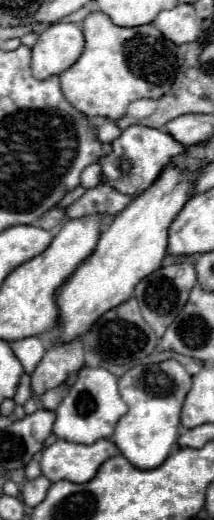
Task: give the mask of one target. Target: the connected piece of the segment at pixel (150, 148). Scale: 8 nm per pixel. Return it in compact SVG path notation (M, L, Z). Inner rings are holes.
M132 125L124 129L118 139L112 141L112 151L100 159L102 181L124 195L138 195L146 191L162 173L162 169L168 165L168 161L182 151L184 145L180 145L166 131L144 127L144 125Z

